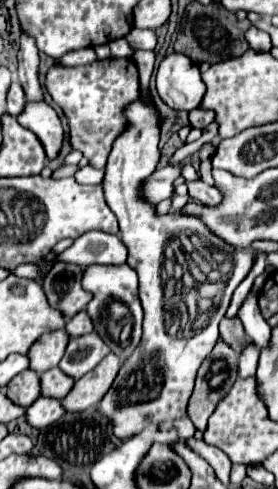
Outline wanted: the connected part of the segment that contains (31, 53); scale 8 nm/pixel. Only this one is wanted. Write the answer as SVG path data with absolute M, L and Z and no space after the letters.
M24 30L20 34L20 50L18 50L18 80L28 96L28 100L42 100L42 88L38 82L38 48L36 40L28 36Z

